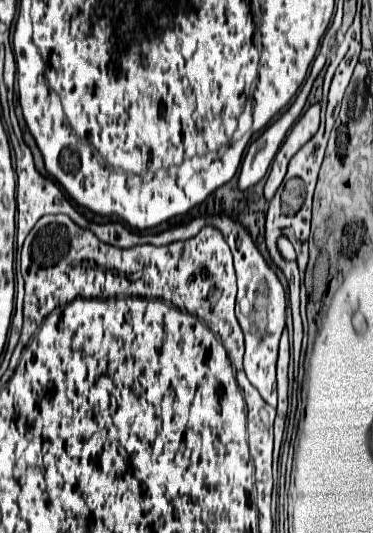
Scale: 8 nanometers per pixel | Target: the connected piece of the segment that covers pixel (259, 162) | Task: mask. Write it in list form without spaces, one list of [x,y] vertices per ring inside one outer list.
[[[335,17],[333,19],[333,23],[329,25],[329,29],[327,29],[327,33],[325,33],[325,37],[323,37],[323,41],[321,41],[321,47],[319,47],[319,53],[317,53],[317,57],[315,57],[315,61],[313,61],[313,67],[311,67],[311,71],[309,76],[307,77],[307,81],[305,81],[301,87],[301,91],[299,91],[299,95],[297,95],[297,99],[293,101],[293,105],[273,123],[273,125],[269,125],[251,145],[249,145],[249,151],[247,151],[247,155],[245,155],[245,159],[243,159],[243,165],[241,165],[241,175],[239,175],[239,189],[249,189],[249,187],[253,187],[257,181],[261,181],[263,177],[265,177],[265,173],[267,173],[267,169],[269,169],[269,165],[271,165],[271,161],[273,161],[273,157],[275,157],[275,153],[279,151],[279,147],[281,147],[281,143],[283,143],[283,139],[285,139],[285,135],[287,135],[287,131],[291,129],[291,125],[297,121],[297,117],[301,115],[301,111],[306,104],[307,98],[310,94],[310,91],[313,86],[313,81],[317,78],[321,69],[323,69],[323,65],[325,65],[325,59],[327,59],[327,51],[329,51],[329,47],[331,47],[331,39],[335,37],[335,31],[339,29],[339,17]]]

